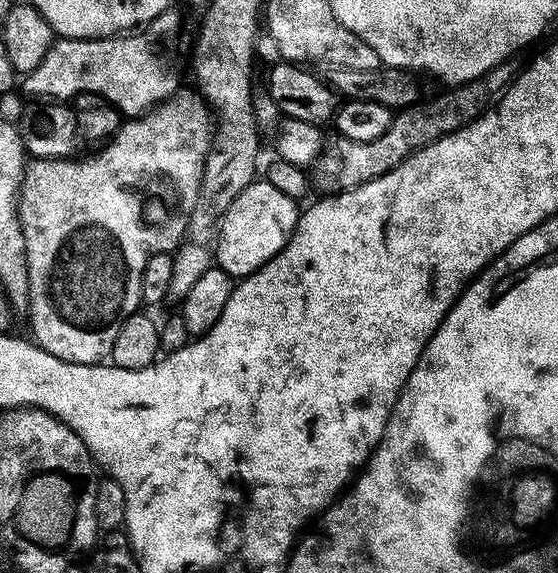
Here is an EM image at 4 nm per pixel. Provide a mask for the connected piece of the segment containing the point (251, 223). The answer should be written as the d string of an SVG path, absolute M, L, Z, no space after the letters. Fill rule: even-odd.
M252 183L241 197L237 197L237 201L233 201L233 209L229 209L225 217L217 266L229 273L232 279L242 281L256 275L265 264L272 263L287 248L287 242L299 224L301 211L295 207L298 207L296 200L273 189L271 183Z

